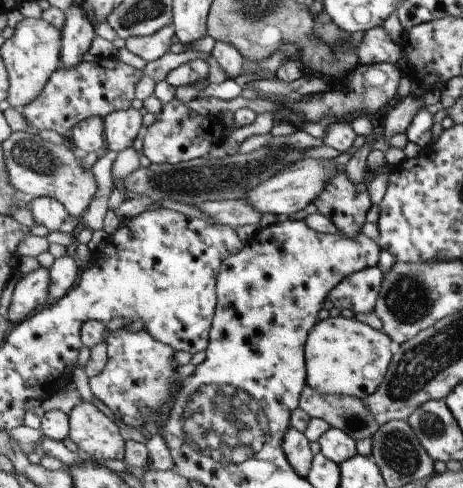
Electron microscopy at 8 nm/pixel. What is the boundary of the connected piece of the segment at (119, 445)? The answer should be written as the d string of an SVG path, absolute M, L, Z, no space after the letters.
M82 401L69 415L70 438L78 448L98 461L125 460L126 440L119 426L97 406Z

